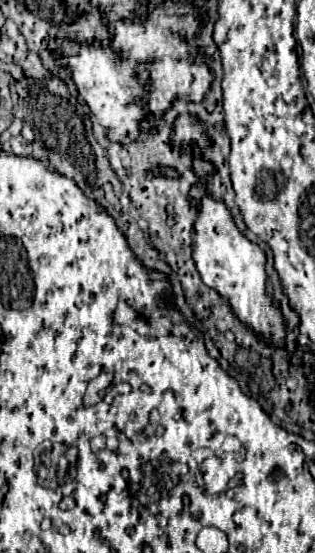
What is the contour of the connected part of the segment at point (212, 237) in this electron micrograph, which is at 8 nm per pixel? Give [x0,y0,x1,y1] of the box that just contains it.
[192,185,284,345]

